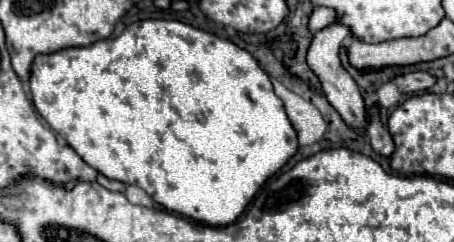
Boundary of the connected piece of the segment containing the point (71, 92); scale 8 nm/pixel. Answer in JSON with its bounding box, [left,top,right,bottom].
[30,19,298,225]

